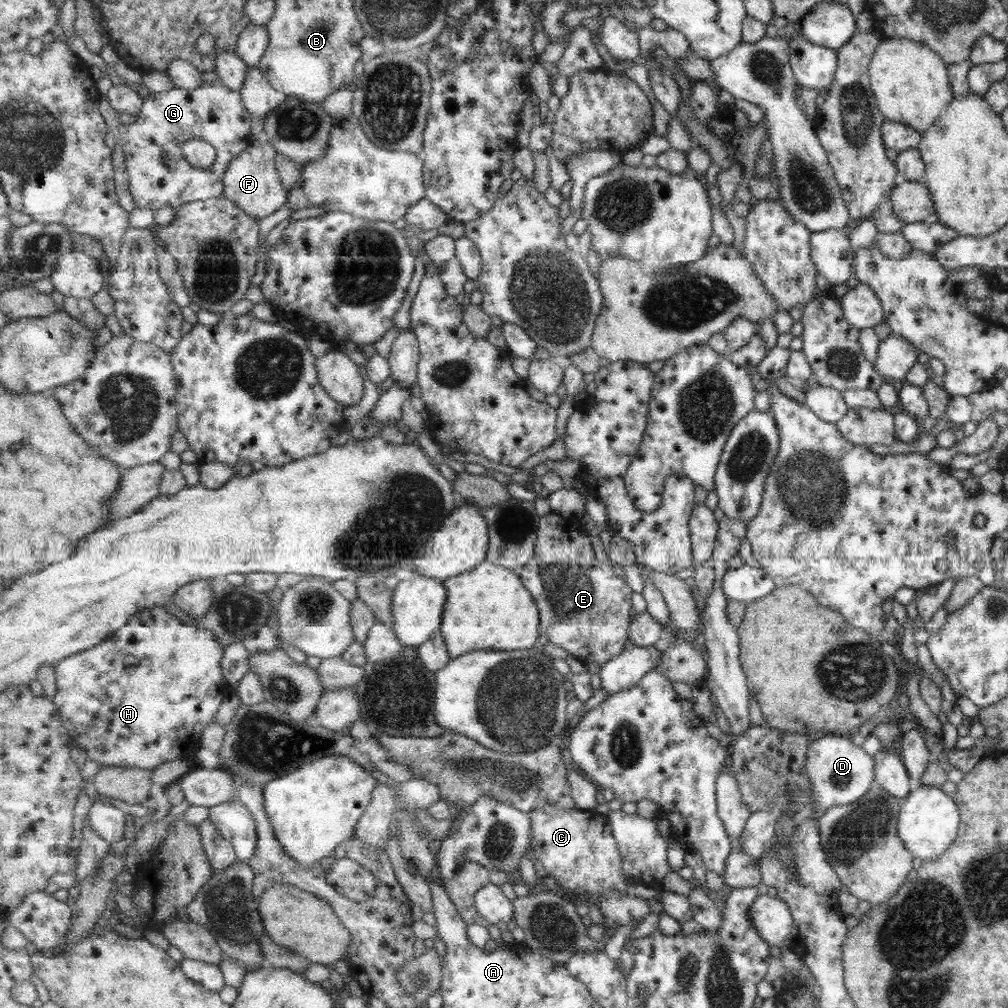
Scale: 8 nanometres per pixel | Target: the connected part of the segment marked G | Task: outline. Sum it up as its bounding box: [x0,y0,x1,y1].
[117,71,253,212]

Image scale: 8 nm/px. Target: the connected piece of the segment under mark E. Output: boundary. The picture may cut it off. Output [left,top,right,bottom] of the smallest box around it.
[521,516,633,665]

